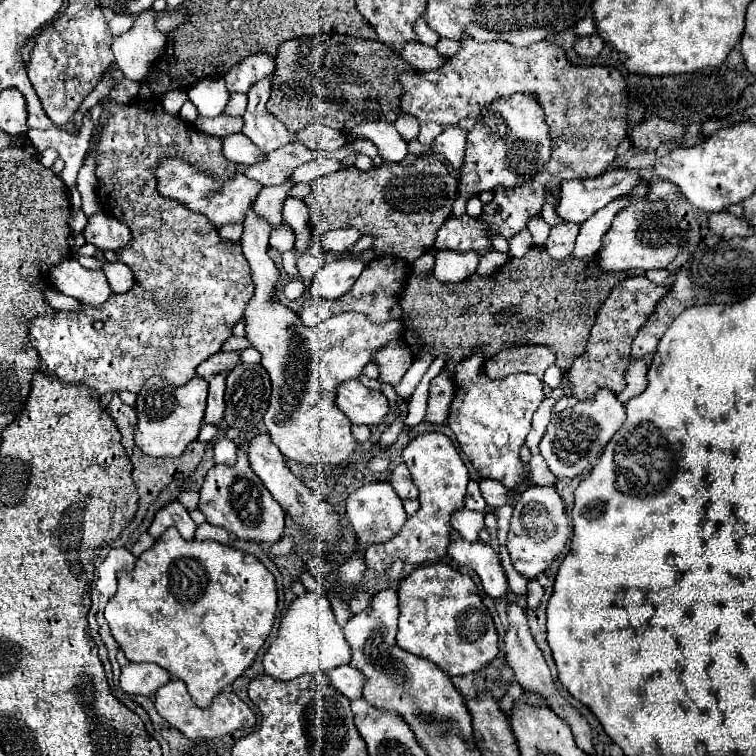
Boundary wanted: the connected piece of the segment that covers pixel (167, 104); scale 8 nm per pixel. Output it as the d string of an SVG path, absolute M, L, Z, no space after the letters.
M168 91L164 97L162 97L162 105L164 105L164 109L166 109L166 113L170 113L170 115L174 115L176 117L176 111L180 111L180 107L182 107L182 103L184 103L184 93L180 93L180 91Z

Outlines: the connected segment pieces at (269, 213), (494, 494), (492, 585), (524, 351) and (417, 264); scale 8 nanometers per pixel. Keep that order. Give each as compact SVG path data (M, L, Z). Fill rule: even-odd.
M282 183L278 187L264 187L258 197L254 199L252 209L256 211L258 217L264 217L264 221L268 221L268 225L272 229L278 229L282 225L286 225L284 217L282 217L282 205L286 201L286 195L290 191L288 183Z
M482 479L480 481L480 491L486 503L498 503L498 505L505 505L508 500L508 489L504 485L500 485L494 479Z
M454 539L448 545L448 555L458 561L460 565L474 569L474 573L480 577L484 591L492 597L498 599L508 593L508 583L506 583L506 573L500 565L500 559L496 551L482 543L470 543L466 539Z
M518 345L496 353L486 361L486 375L504 379L512 373L534 373L542 379L544 371L554 363L554 353L542 345Z
M426 253L414 261L414 273L416 275L420 275L424 269L432 269L432 267L434 267L434 255L432 253Z

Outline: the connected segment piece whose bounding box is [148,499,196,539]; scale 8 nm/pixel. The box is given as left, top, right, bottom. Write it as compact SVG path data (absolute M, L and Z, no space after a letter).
M176 499L170 501L168 505L164 505L164 507L154 515L154 521L152 521L148 533L150 533L154 539L158 539L168 527L176 527L184 539L192 539L192 537L194 537L196 523L190 519L188 509L186 509L180 501L176 501Z

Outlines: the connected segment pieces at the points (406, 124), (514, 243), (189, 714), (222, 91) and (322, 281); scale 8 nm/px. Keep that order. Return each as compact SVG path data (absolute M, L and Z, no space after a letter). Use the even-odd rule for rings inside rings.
M400 113L398 119L394 121L394 127L396 127L396 131L402 135L404 141L416 139L416 135L418 135L418 125L420 125L420 123L416 121L416 117L406 115L406 113Z
M524 229L522 233L518 233L518 235L510 241L510 251L508 251L508 255L510 255L510 257L522 257L530 247L532 247L532 237L530 237L530 233Z
M172 679L168 685L164 685L160 691L156 691L154 703L156 703L160 717L164 717L170 725L174 725L178 731L182 731L186 737L192 737L192 739L194 737L222 737L222 735L242 729L242 727L254 727L254 723L256 723L254 711L236 693L222 691L220 695L214 697L212 705L208 705L206 709L200 709L188 695L184 681L178 681L178 679Z
M204 77L204 81L190 87L188 97L202 117L220 115L228 101L228 89L224 85L224 77L212 77L212 79Z
M352 259L328 261L312 279L312 291L322 299L340 299L348 293L364 268L363 262Z

